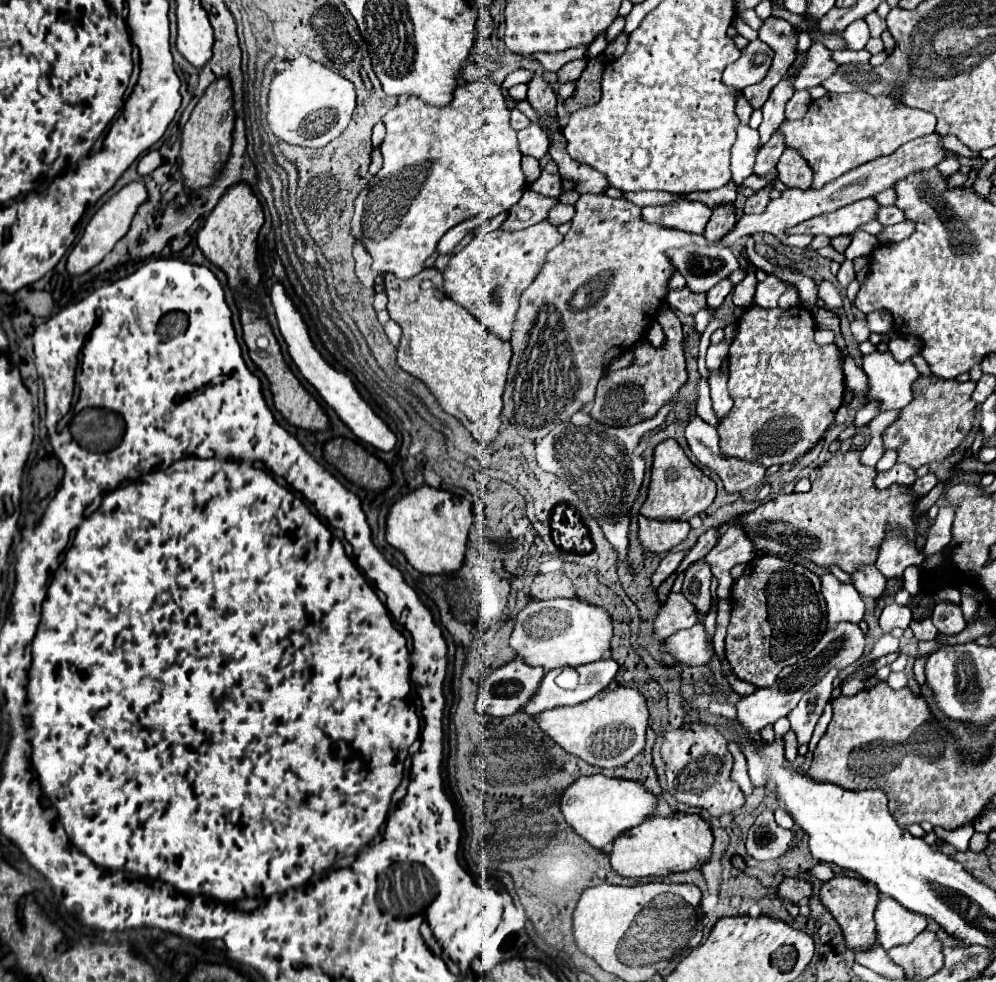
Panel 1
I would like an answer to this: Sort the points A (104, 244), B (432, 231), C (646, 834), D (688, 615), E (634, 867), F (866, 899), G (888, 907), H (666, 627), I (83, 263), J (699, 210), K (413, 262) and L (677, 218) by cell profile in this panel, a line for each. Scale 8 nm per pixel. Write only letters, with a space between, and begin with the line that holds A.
A I
B K
C E
D H
F
G
J L

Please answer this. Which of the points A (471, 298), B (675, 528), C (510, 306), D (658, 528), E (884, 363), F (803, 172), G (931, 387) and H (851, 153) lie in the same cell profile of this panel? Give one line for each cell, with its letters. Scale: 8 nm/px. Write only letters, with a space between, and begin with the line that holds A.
A C
B D
E
F
G
H

